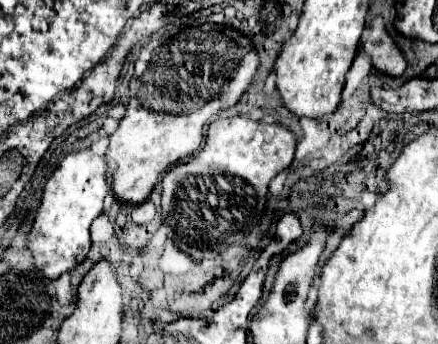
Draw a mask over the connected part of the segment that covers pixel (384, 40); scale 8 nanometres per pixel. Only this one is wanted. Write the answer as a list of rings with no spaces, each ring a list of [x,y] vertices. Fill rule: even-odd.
[[[381,17],[373,19],[371,33],[369,33],[367,41],[363,43],[363,49],[371,57],[375,71],[385,73],[389,77],[401,77],[403,75],[407,61],[405,61],[405,57],[401,57],[401,51],[397,49],[397,45],[393,43],[389,33],[385,31]]]

